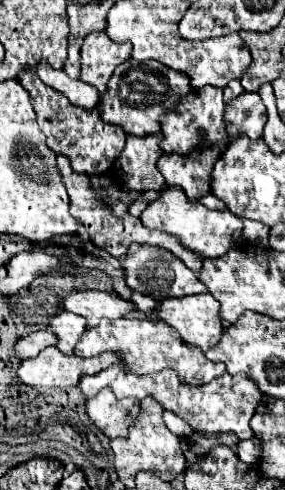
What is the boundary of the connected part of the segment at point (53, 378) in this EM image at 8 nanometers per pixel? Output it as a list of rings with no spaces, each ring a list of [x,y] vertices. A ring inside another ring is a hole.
[[[47,347],[37,357],[21,363],[19,377],[31,387],[67,387],[81,381],[90,363],[94,363],[94,357],[65,355],[57,347]]]

